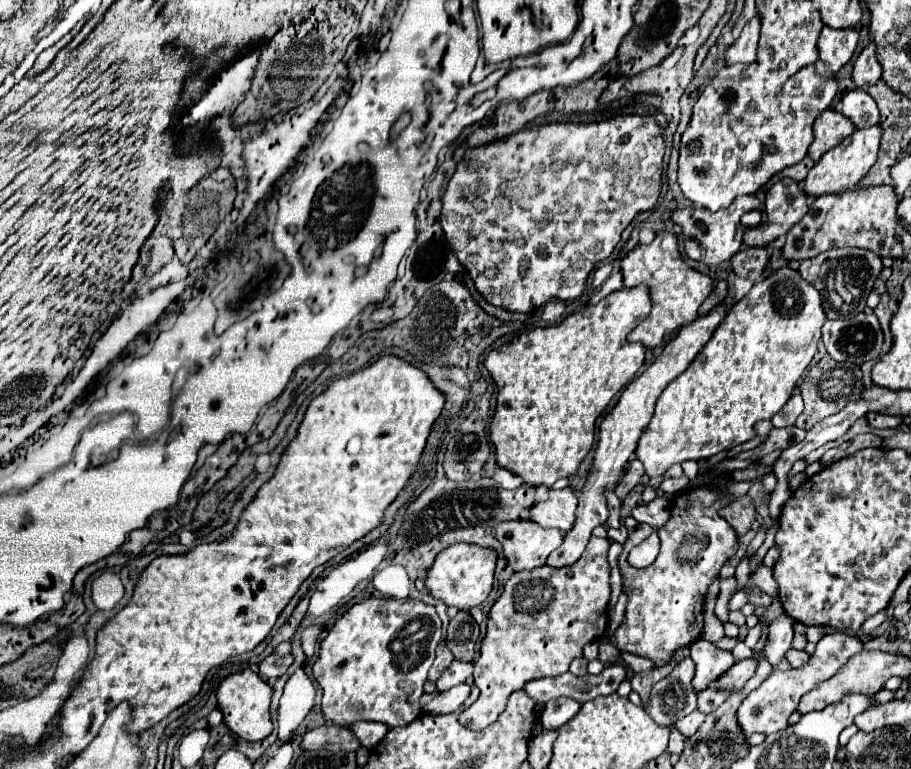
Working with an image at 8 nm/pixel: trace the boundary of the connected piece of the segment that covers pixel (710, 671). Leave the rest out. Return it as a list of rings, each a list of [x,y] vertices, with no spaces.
[[[697,640],[691,644],[691,660],[695,662],[695,678],[693,678],[693,688],[697,692],[705,690],[711,680],[719,678],[721,674],[727,672],[727,668],[733,666],[733,656],[727,650],[715,648],[713,642],[707,640]]]

